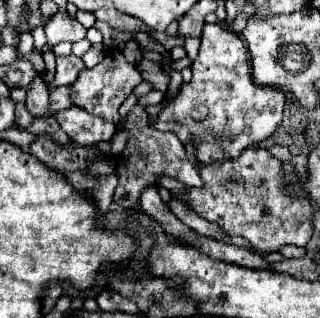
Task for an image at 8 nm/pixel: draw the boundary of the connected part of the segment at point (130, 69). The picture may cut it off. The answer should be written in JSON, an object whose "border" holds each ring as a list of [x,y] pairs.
{"border":[[[110,49],[104,59],[92,67],[92,69],[86,69],[78,75],[76,83],[70,85],[72,89],[72,99],[74,99],[74,105],[82,107],[84,111],[100,117],[100,119],[106,119],[106,121],[112,121],[112,123],[118,123],[120,115],[118,115],[118,107],[122,105],[124,99],[130,97],[132,89],[142,83],[142,75],[138,71],[136,65],[128,63],[126,57],[118,51],[118,49]]]}

